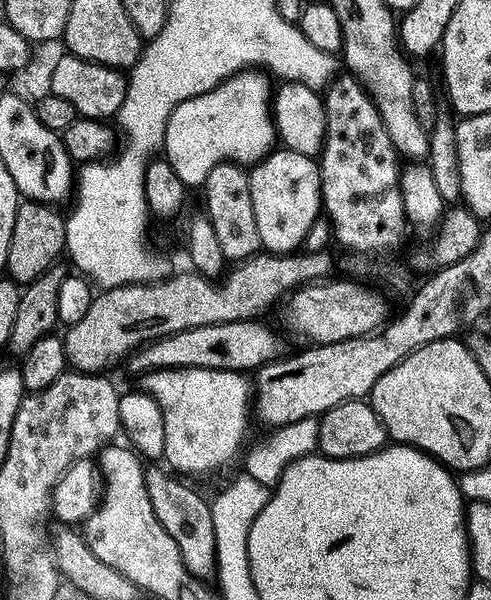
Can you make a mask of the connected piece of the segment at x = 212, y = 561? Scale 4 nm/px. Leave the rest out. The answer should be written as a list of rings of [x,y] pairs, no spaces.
[[[159,466],[152,467],[147,472],[147,489],[149,490],[149,498],[153,502],[153,514],[157,514],[157,522],[163,524],[164,530],[173,538],[173,542],[177,542],[177,546],[181,550],[181,554],[185,558],[185,566],[197,577],[198,580],[207,582],[216,575],[218,566],[217,554],[217,537],[213,528],[213,510],[209,500],[202,496],[199,492],[194,492],[187,483],[178,475],[172,474],[170,471],[162,472]]]

